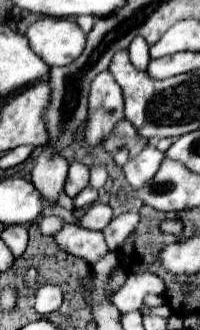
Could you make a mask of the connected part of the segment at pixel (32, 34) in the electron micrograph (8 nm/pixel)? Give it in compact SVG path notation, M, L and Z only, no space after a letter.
M38 18L26 32L30 48L48 66L66 66L80 56L86 34L72 18Z

